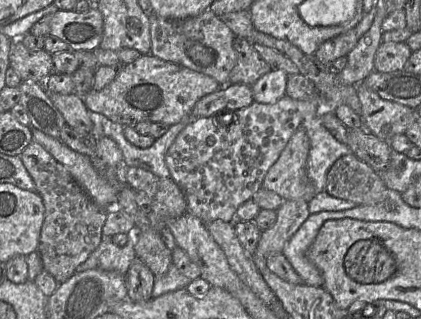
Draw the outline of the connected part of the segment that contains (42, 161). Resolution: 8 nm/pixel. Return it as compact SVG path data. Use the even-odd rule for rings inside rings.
M32 141L20 158L33 179L36 192L42 198L45 208L37 252L43 269L58 283L63 283L99 246L108 211L96 205L66 167L37 142Z

